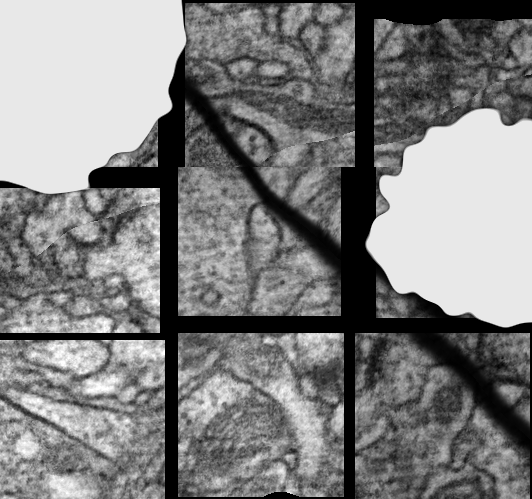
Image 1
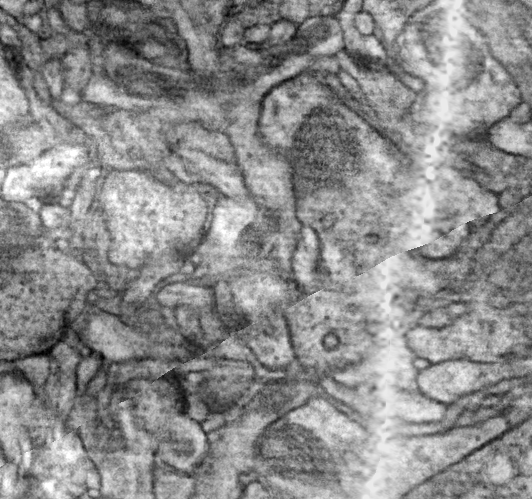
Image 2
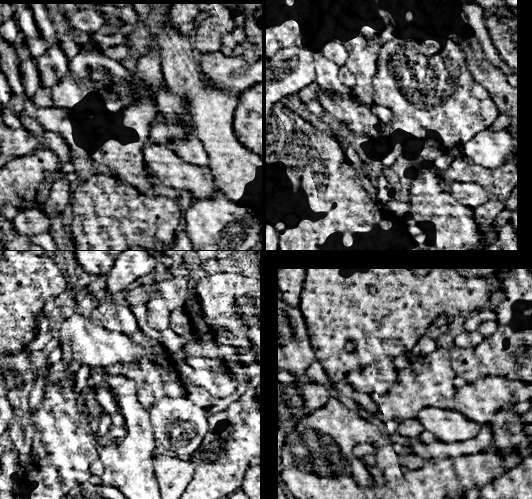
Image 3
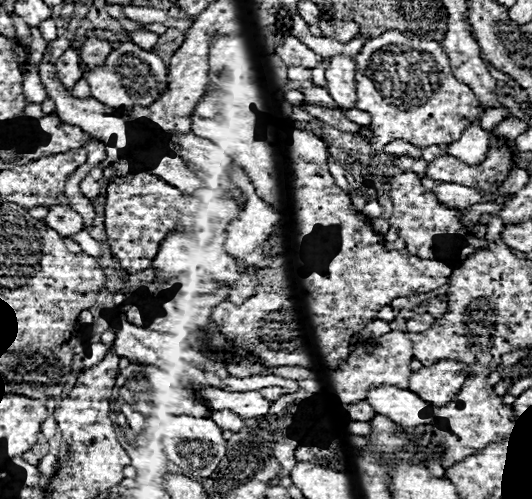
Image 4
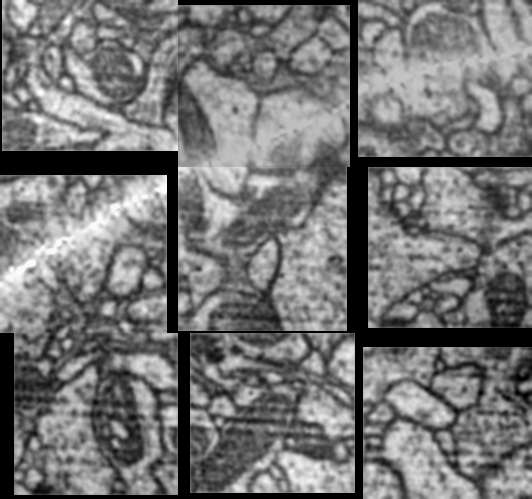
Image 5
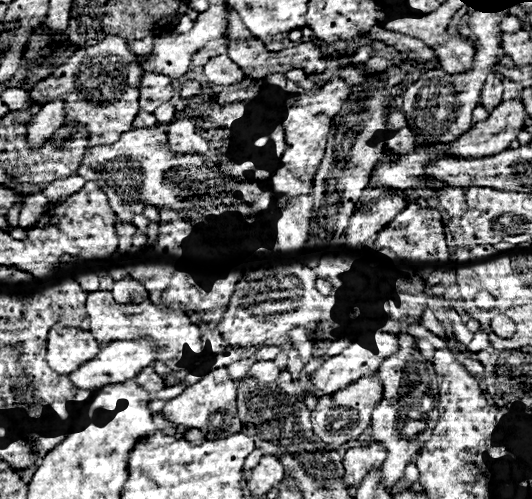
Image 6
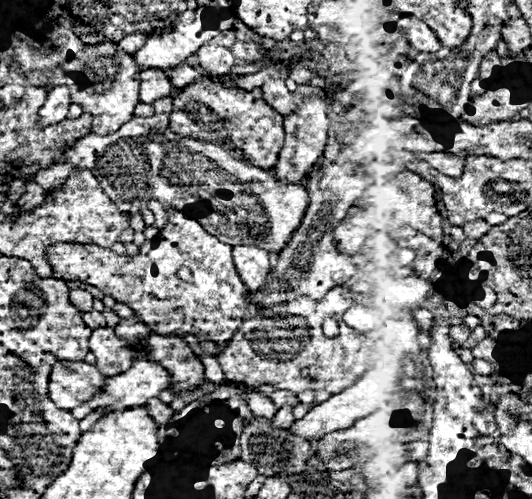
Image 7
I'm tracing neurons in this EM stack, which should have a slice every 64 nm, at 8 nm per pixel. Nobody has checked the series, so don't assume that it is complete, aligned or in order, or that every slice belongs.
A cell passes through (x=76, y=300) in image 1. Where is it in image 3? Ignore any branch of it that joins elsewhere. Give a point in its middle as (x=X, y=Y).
(x=467, y=339)

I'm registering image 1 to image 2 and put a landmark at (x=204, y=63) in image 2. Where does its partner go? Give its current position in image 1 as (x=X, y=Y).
(x=328, y=97)

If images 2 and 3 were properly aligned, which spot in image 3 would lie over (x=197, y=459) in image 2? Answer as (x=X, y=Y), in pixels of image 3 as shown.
(x=199, y=445)

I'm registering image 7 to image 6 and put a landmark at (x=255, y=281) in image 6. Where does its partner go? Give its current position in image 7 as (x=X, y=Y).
(x=259, y=321)

